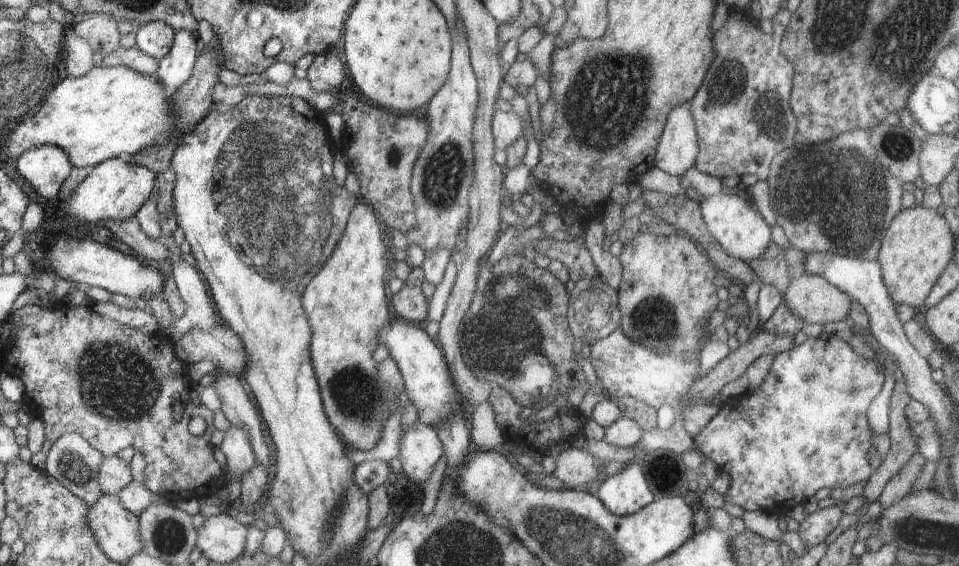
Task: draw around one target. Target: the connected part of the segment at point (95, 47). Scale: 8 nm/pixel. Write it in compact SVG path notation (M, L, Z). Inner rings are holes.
M92 12L81 17L79 21L75 26L71 27L76 32L76 36L82 36L90 44L93 52L100 52L100 54L106 56L120 47L122 34L118 31L119 20L114 16Z

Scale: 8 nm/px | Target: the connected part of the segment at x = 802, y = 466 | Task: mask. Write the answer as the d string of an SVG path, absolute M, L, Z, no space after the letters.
M830 335L828 340L809 337L800 346L778 354L770 368L770 372L766 374L764 382L754 392L750 392L746 397L723 399L719 412L704 426L698 436L692 437L692 444L695 443L700 448L700 452L706 459L714 460L720 472L726 472L730 476L730 488L723 495L727 504L742 506L746 511L764 510L785 513L788 507L791 507L797 501L805 503L809 497L815 496L818 490L822 490L822 488L828 488L828 490L843 489L856 483L868 482L874 472L869 464L868 457L868 451L873 447L872 436L874 436L874 432L869 426L867 411L872 400L880 393L884 382L885 366L880 355L877 359L858 355L847 342L835 335Z

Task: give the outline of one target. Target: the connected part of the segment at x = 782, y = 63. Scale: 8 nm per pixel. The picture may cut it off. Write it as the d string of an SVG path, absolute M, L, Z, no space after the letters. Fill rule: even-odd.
M780 9L778 16L774 16L772 34L765 34L746 12L732 12L729 16L713 34L716 56L702 85L688 103L700 144L695 168L720 179L752 174L759 180L767 180L772 156L792 146L797 131L797 119L790 107L794 68L791 57L782 54L782 40L792 20L792 12Z

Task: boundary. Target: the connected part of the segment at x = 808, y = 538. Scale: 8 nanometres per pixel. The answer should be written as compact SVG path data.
M839 506L818 509L814 514L807 515L800 522L798 534L805 547L810 550L824 542L827 536L838 527L838 521L843 516Z

